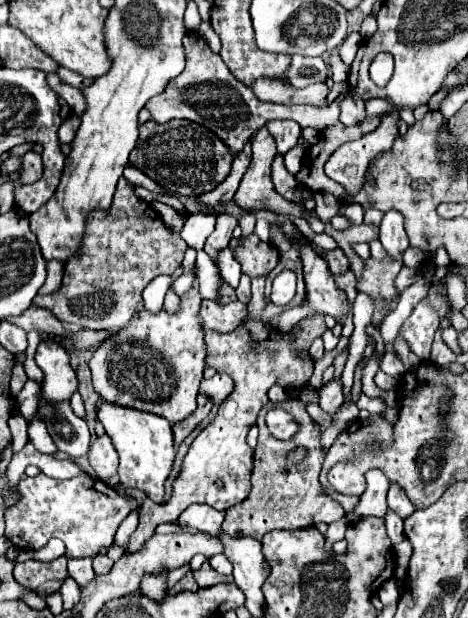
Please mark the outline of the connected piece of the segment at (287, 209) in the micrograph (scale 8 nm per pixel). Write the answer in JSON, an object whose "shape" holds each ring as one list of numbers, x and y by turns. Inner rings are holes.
{"shape":[[260,128,252,140,252,162,240,182,240,188,234,196,236,204,242,208,250,208,250,210,272,210,272,212,280,212,280,214,288,214,288,216,296,216,296,218,304,218,304,214,308,214,308,210,304,206,296,206,286,202,284,198,280,198,280,194,274,190,274,184,270,180,270,170,272,170,272,162,276,156,276,144,274,138,270,136,268,128]]}

